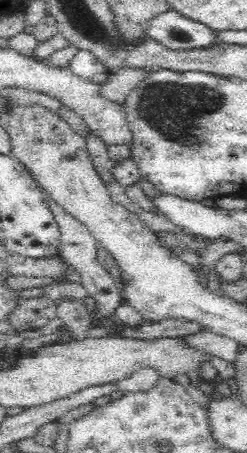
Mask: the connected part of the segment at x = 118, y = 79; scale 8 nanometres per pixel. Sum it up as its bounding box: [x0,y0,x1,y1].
[101,68,152,104]

